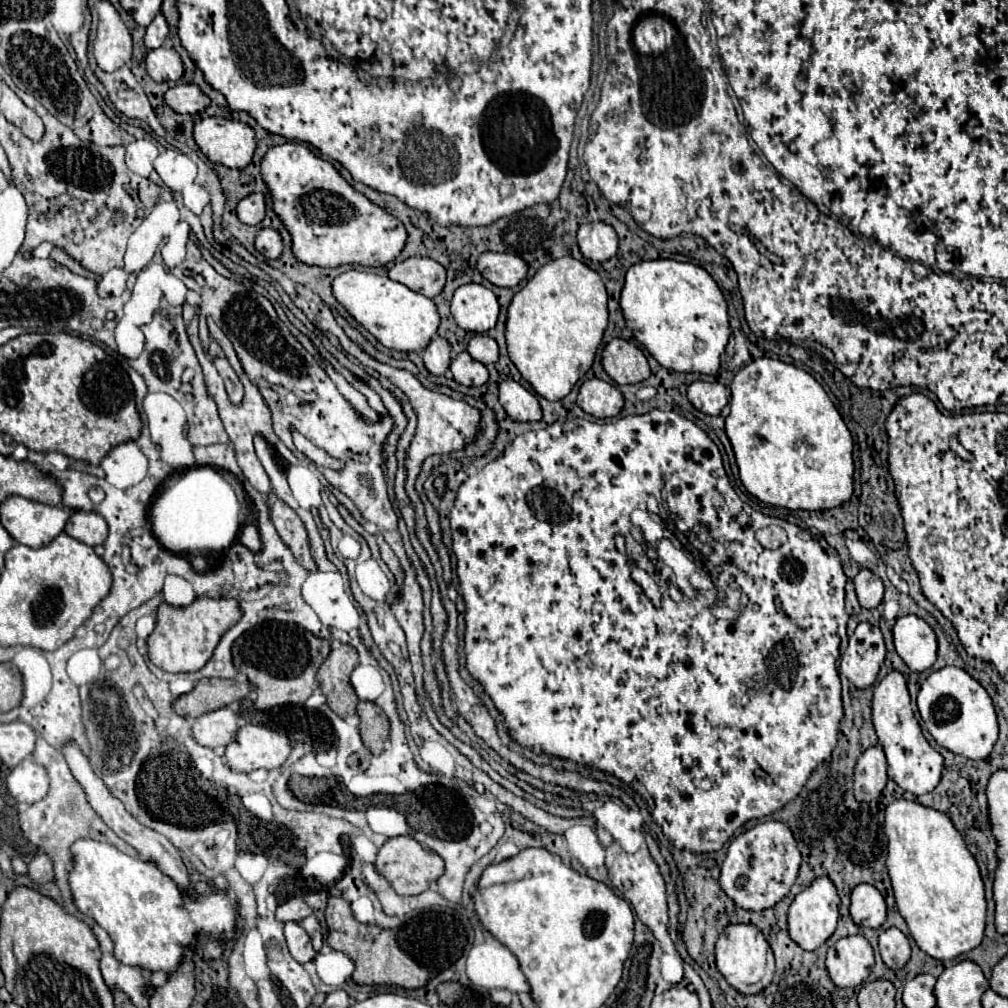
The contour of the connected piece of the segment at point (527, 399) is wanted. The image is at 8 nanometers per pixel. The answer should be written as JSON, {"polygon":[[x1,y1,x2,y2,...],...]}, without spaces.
{"polygon":[[505,380,499,384,499,402,507,414,519,422,537,422,543,416,537,396,515,380]]}

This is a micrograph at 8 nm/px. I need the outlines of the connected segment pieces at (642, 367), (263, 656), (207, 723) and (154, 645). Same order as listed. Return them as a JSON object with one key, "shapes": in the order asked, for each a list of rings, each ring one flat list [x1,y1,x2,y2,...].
{"shapes":[[[611,340,603,350,603,368,617,384,639,384,651,376,645,354,627,340]],[[265,622,251,628,233,644,235,668,249,678,259,698,255,706,267,710,281,704,303,704,315,690,319,690,317,670,331,652,331,642,319,638,297,624]],[[219,708,199,716,193,724,193,738,209,748,227,746,237,738,239,730,239,712,227,708]],[[195,598,193,604,185,608,175,608,161,604,157,612,157,626,147,638,149,660,167,672,197,672,213,656,223,634,241,620,241,606,235,598]]]}

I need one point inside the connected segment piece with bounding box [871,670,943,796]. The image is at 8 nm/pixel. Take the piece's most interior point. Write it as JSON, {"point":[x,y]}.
{"point":[913,764]}

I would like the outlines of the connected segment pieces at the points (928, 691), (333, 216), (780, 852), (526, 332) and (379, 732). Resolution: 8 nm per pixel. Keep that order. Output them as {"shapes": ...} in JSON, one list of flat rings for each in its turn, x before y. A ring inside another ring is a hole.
{"shapes":[[[945,666,937,672,931,672,917,694,917,708,935,742,965,758,987,758,999,738,999,722,991,696,963,668]],[[285,142,269,148,261,172,273,194,273,210,291,232,293,254,301,262,323,268,343,264,381,268,401,254,407,242,405,226,381,206,373,206,365,194,353,190,331,162,313,154,305,144]],[[767,820,741,832,729,846,727,858,721,866,721,888,725,894,745,910,763,910,775,906,793,886,801,864,797,840,785,822]],[[563,256,545,264,527,284,519,290,509,306,507,314,507,350,509,358,521,372,521,376,533,386,533,390,547,400,565,398,577,380,593,366,595,352,603,340,607,328,607,290,601,276,573,256]],[[359,702,357,714,361,718,361,738,373,754,383,752,383,744,389,738,389,718,375,702]]]}

